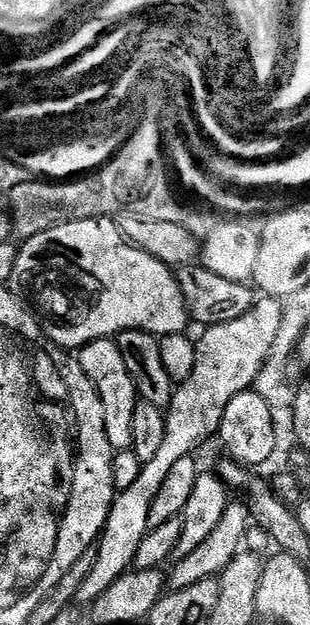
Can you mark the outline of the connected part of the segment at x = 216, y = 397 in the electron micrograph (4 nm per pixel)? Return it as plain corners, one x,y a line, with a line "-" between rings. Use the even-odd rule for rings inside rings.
266,296
260,299
260,302
258,299
251,305
245,316
237,316
237,320
229,320
225,324
206,327
202,331
203,335
197,338
193,373
189,380
174,387
171,403
165,407
167,423
161,449
157,451
157,456
153,456
153,460
142,463
137,481
131,487
118,491
111,501
111,511
103,525
103,533
99,535
94,547
93,568
89,568
89,576
81,580
81,588
77,588
75,602
80,607
92,607
123,574
134,567
137,548
141,548
141,540
145,540
149,530
149,508
153,508
153,499
165,476
169,476
177,460
192,457
202,442
214,439
225,416
225,408
229,408
229,400
254,387
261,368
275,346
284,307
280,299

